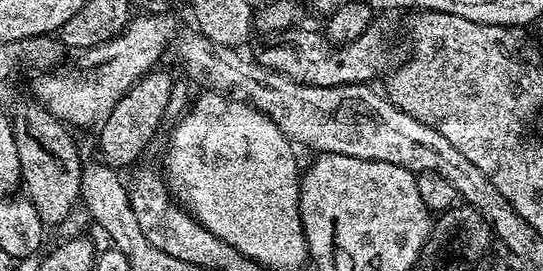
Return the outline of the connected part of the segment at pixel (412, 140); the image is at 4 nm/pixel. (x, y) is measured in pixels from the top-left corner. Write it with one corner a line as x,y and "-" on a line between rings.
183,28
177,34
172,49
186,61
186,73
202,87
221,91
250,102
265,117
272,119
276,127
295,146
315,145
318,153
339,153
360,159
396,163
415,175
439,173
457,191
459,198
481,216
502,213
508,199
496,191
496,187
469,159
464,159
440,131
412,119
391,103
389,97
378,93
369,84
316,87
298,85
292,79
261,69
241,57
237,48
217,46
197,28

